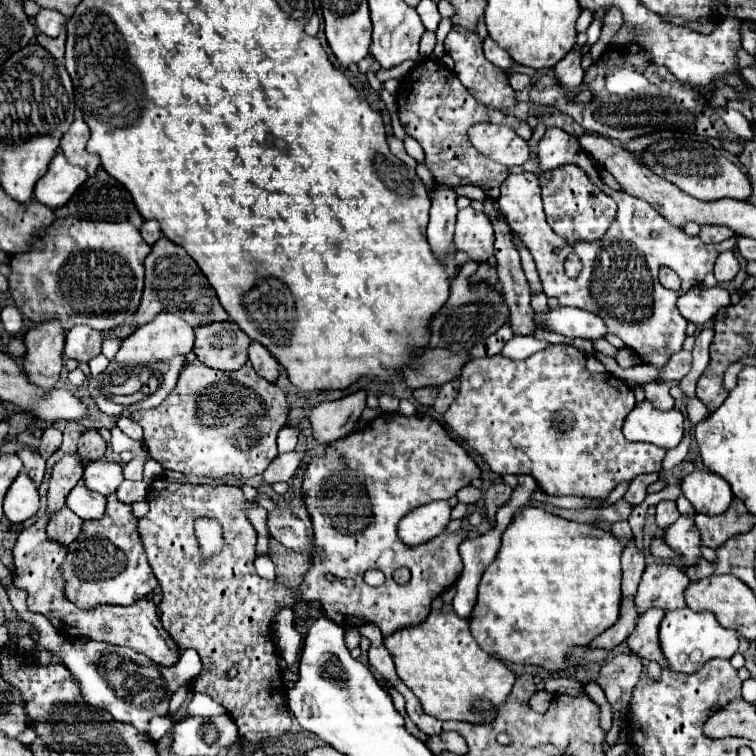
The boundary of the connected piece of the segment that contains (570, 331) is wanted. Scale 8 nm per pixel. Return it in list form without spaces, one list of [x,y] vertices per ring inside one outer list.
[[[548,308],[546,312],[534,312],[536,328],[546,328],[550,332],[568,336],[568,338],[604,338],[608,332],[602,318],[598,314],[590,314],[580,308]]]

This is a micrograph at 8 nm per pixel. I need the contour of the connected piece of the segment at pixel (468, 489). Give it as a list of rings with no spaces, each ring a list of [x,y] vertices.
[[[464,486],[464,488],[460,488],[458,490],[458,500],[462,502],[462,504],[476,504],[480,498],[482,498],[482,490],[480,488],[474,488],[474,486]]]

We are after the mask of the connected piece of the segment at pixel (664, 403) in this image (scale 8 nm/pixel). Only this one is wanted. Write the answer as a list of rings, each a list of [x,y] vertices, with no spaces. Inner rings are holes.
[[[679,381],[670,382],[650,382],[650,384],[640,384],[644,390],[646,400],[650,400],[650,404],[654,404],[654,408],[658,410],[670,410],[674,408],[674,398],[670,396],[670,388],[679,386]]]

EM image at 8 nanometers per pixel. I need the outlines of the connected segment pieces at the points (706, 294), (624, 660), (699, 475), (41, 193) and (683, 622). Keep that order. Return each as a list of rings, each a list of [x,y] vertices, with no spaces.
[[[694,286],[686,294],[678,298],[678,310],[680,314],[698,326],[710,322],[720,308],[730,304],[730,294],[722,286],[714,288],[704,288],[704,286]]]
[[[618,654],[608,660],[598,676],[598,684],[604,690],[614,712],[628,712],[632,688],[642,676],[642,660],[634,654]]]
[[[694,470],[682,478],[682,494],[700,514],[718,516],[732,502],[730,484],[708,470]]]
[[[58,152],[50,162],[46,176],[38,180],[34,188],[34,196],[40,204],[46,204],[52,210],[62,208],[68,204],[74,192],[86,182],[86,178],[88,178],[88,172],[84,168],[70,164],[64,158],[64,154]]]
[[[690,608],[666,612],[660,624],[660,648],[668,666],[676,672],[696,672],[710,658],[730,658],[738,650],[738,634],[730,628],[722,628],[714,614],[694,612]]]

